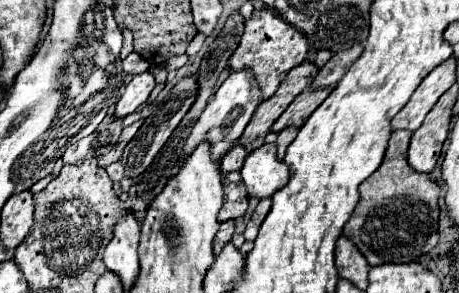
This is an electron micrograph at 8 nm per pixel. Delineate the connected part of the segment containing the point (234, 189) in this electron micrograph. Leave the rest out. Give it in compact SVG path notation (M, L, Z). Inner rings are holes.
M228 182L228 184L224 184L224 206L220 210L218 220L226 222L226 220L240 218L240 216L246 214L246 208L248 208L246 186L242 182L238 182L238 184Z

